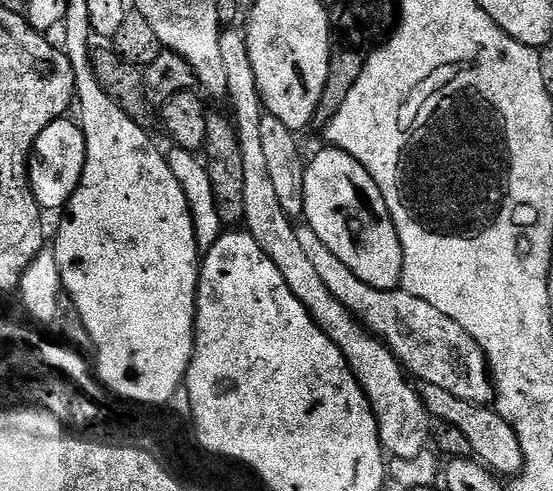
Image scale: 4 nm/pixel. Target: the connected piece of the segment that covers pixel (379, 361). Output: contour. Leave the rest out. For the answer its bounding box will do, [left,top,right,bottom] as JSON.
[218,27,434,460]

